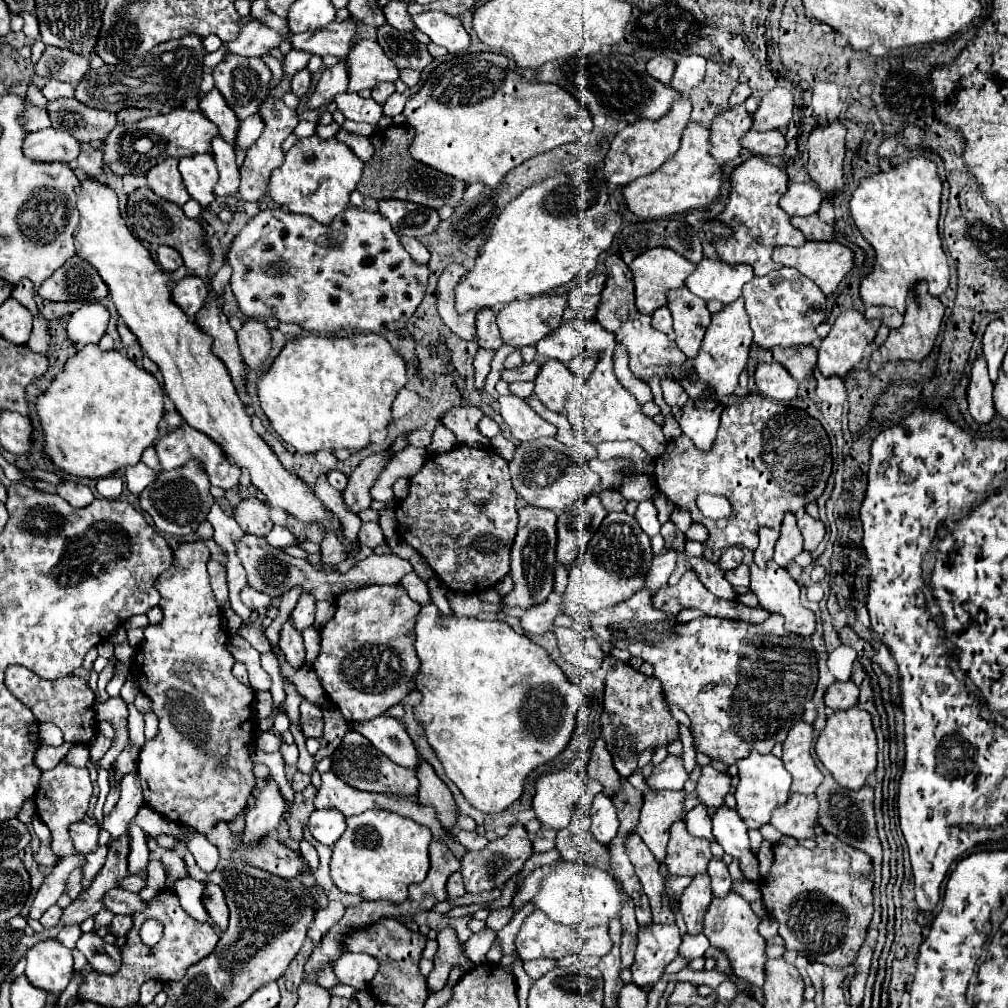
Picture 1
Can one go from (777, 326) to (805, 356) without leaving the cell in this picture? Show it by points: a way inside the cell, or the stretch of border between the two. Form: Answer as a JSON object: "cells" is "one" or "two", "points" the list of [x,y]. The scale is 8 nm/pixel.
{"cells":"two","points":[[752,344],[755,344],[756,346],[768,350],[773,350],[775,347],[799,348],[806,347],[809,345],[817,346]]}

